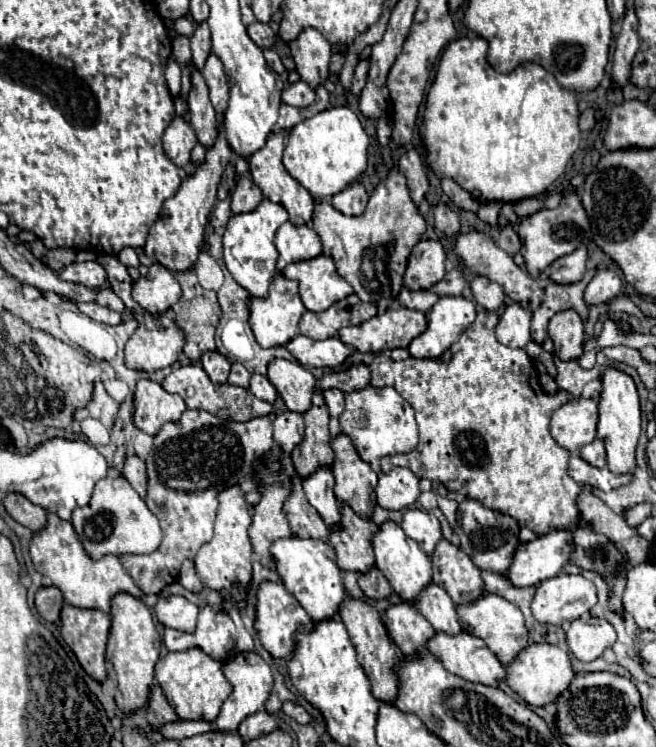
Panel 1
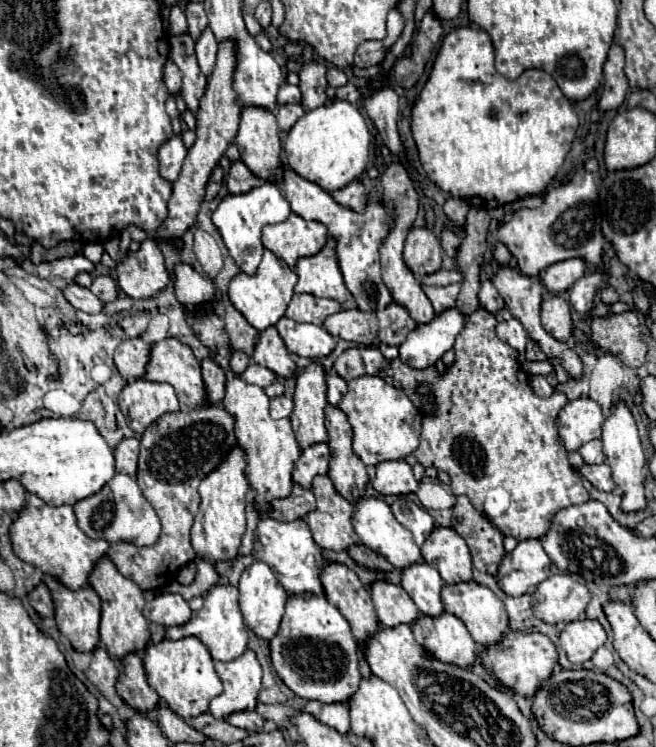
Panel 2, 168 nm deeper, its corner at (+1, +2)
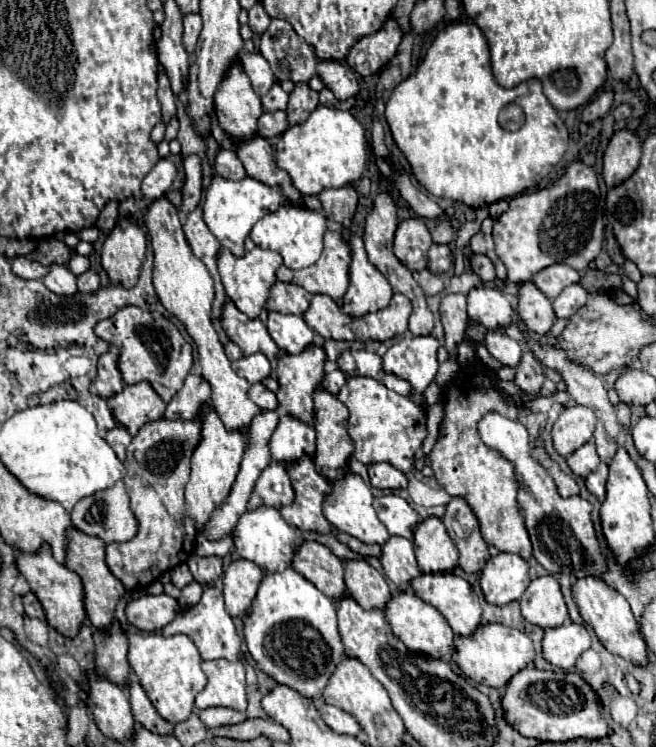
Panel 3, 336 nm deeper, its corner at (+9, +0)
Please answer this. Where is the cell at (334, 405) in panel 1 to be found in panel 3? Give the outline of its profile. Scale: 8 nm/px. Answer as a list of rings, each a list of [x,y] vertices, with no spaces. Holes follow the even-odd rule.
[[[335,369],[335,371],[331,371],[331,373],[325,373],[325,377],[323,377],[323,381],[321,381],[321,389],[329,391],[331,395],[337,395],[339,389],[345,385],[345,379],[347,379],[347,377],[345,377],[339,369]]]

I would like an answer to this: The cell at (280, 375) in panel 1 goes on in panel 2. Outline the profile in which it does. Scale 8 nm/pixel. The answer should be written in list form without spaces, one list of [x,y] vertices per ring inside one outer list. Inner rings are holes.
[[[267,327],[265,331],[259,333],[255,351],[253,351],[253,361],[257,365],[269,367],[273,373],[281,377],[291,377],[295,375],[295,369],[297,369],[275,327]]]

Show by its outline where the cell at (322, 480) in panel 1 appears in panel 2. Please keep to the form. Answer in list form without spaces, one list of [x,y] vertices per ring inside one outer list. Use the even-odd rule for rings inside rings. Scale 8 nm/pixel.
[[[315,443],[307,449],[301,449],[301,455],[293,467],[293,481],[311,489],[313,477],[327,473],[329,457],[331,455],[327,443]]]

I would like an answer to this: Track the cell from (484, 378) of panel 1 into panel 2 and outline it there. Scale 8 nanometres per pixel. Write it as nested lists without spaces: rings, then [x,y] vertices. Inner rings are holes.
[[[477,309],[471,313],[465,329],[455,339],[455,363],[443,375],[435,367],[417,371],[395,359],[381,371],[381,377],[405,389],[417,407],[427,401],[437,403],[437,413],[423,417],[419,449],[405,461],[449,473],[453,493],[467,495],[481,515],[485,515],[485,499],[493,489],[507,491],[509,505],[493,519],[493,525],[505,537],[517,541],[541,539],[553,511],[585,503],[589,493],[583,487],[581,473],[569,465],[567,451],[559,441],[557,415],[565,407],[567,397],[559,391],[549,399],[533,395],[529,375],[517,363],[517,351],[497,339],[495,325],[497,321],[489,311]],[[423,381],[433,387],[429,399],[421,399],[415,393],[417,383]]]

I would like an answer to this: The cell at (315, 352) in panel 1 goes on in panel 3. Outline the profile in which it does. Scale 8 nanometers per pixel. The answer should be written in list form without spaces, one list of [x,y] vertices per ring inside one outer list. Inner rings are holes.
[[[271,311],[267,329],[277,347],[285,349],[291,355],[305,351],[311,343],[317,341],[315,331],[303,321],[303,317],[297,315],[281,315]]]

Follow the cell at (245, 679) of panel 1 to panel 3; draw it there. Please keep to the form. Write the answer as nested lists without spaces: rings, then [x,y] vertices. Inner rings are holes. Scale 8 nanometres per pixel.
[[[205,661],[203,673],[207,675],[207,687],[195,697],[195,705],[199,709],[209,707],[231,707],[237,711],[247,709],[247,695],[245,695],[245,667],[241,661]]]

